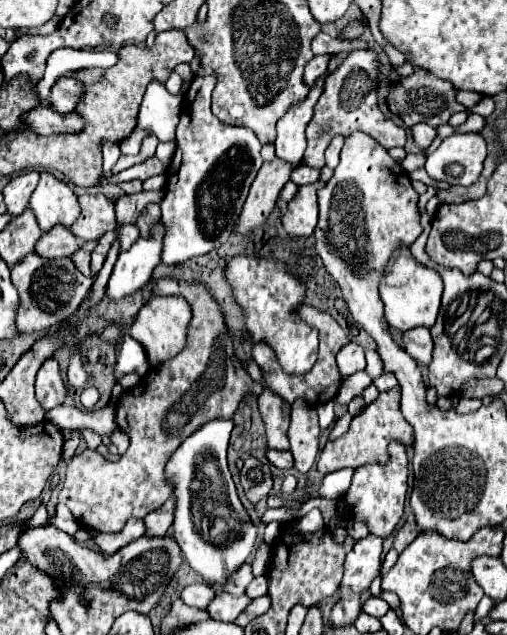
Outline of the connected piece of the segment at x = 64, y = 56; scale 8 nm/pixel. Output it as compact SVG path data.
M57 49L49 55L49 61L45 63L45 75L43 81L39 83L39 93L47 97L57 77L67 75L71 71L87 69L87 67L111 67L115 63L117 63L117 53L105 49L102 51Z

